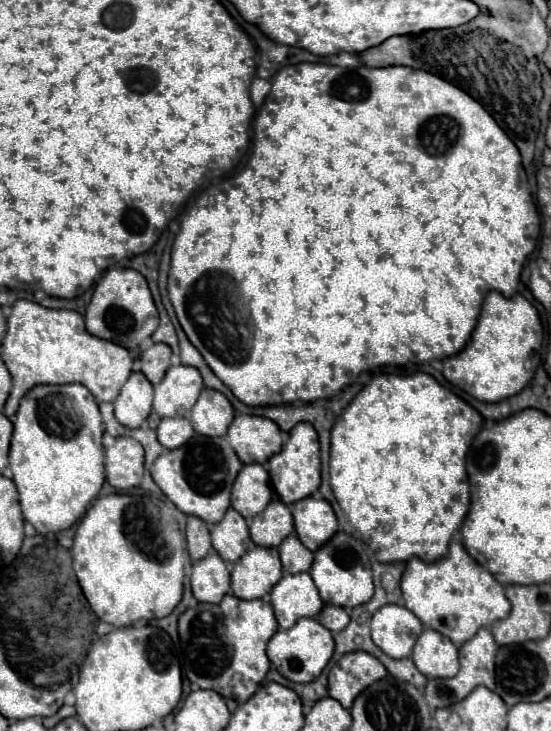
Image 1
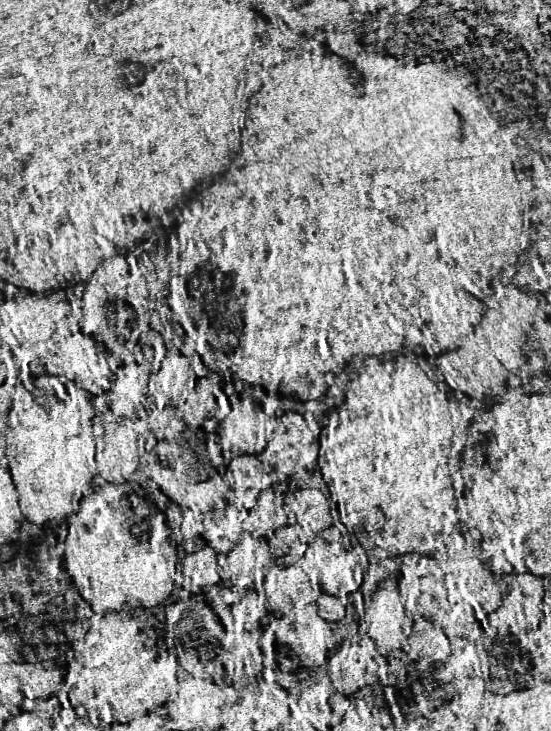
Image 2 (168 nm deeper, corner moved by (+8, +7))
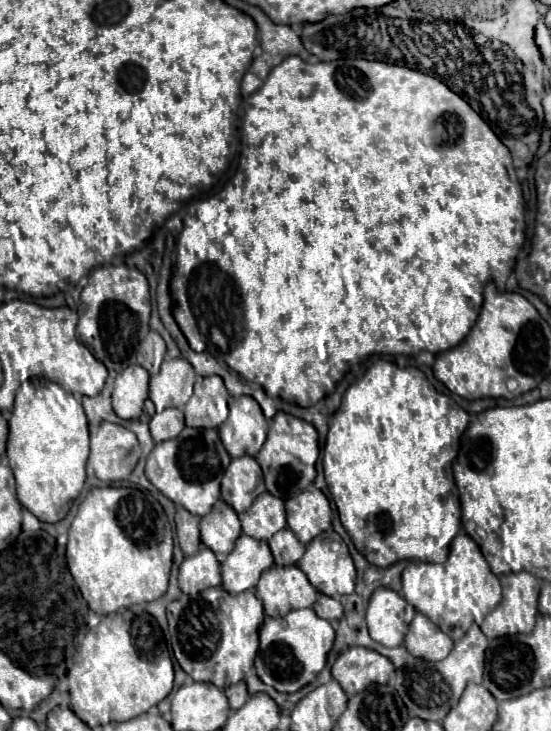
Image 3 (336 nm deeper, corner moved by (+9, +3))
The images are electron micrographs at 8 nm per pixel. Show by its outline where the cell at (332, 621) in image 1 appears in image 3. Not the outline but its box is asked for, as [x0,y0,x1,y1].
[312,595,342,621]

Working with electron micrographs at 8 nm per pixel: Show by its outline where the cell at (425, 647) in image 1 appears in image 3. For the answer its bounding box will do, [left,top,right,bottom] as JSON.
[404,613,452,661]

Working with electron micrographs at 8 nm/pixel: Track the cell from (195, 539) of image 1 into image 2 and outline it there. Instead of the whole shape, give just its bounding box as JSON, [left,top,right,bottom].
[179,507,203,553]

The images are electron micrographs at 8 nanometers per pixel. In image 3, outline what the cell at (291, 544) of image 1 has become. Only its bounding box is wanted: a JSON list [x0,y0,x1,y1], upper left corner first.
[268,529,306,567]

